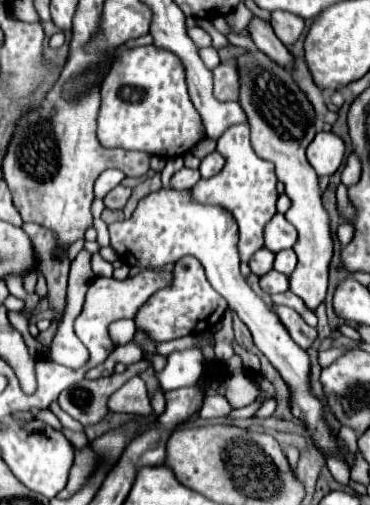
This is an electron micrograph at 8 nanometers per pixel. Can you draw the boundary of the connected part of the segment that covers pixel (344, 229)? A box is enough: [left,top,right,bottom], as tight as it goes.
[336,222,354,246]

